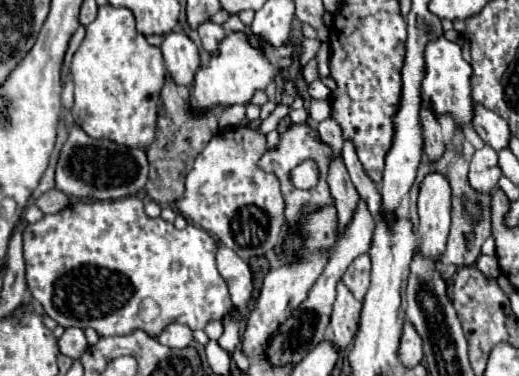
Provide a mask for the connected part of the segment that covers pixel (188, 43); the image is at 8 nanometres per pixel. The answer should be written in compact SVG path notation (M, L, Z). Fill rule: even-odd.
M170 32L160 46L166 62L166 72L174 84L192 86L192 76L200 68L200 56L196 44L184 32Z

